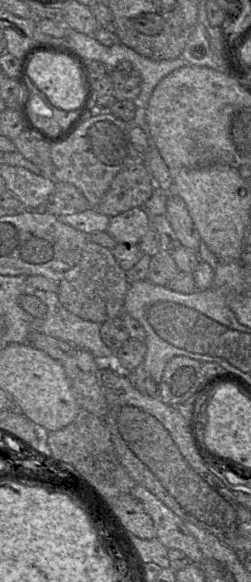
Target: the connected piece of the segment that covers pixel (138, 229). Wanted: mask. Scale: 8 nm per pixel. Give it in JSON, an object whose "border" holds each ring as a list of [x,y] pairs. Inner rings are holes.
{"border":[[[132,208],[110,217],[107,233],[120,244],[138,244],[151,227],[151,219],[140,208]]]}

